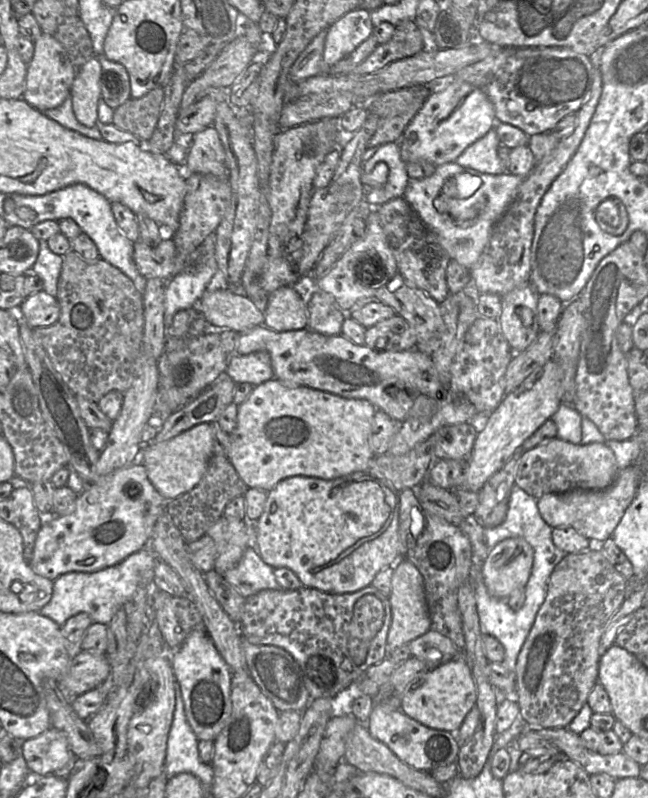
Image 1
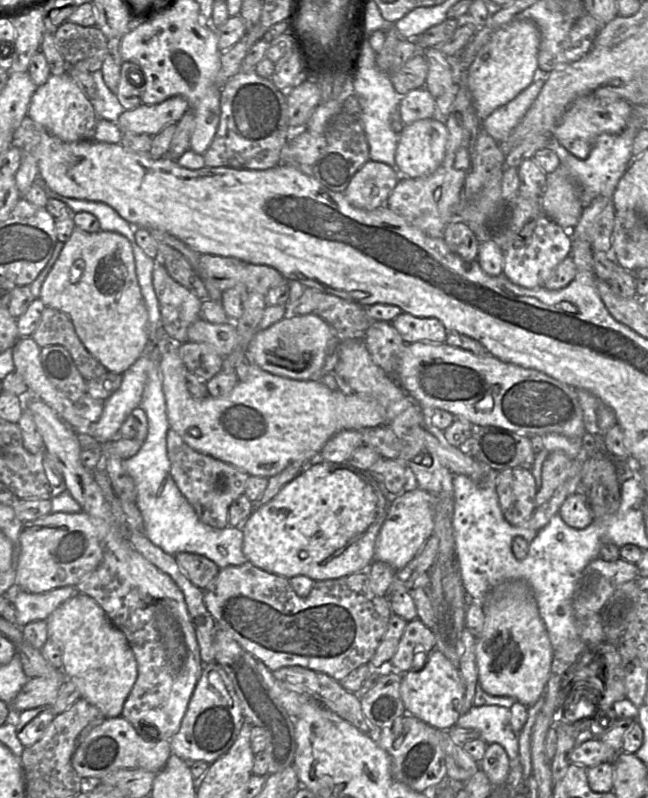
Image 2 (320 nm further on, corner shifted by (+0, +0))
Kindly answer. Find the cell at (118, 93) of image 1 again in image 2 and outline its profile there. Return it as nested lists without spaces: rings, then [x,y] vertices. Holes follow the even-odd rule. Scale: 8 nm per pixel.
[[[130,61],[122,63],[115,95],[125,110],[132,110],[142,104],[141,94],[145,83],[145,76],[139,65]]]

